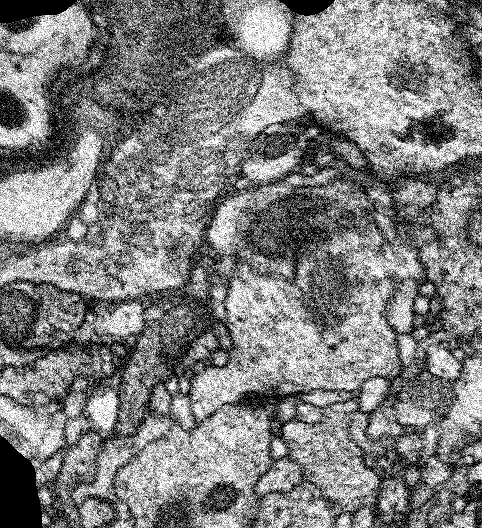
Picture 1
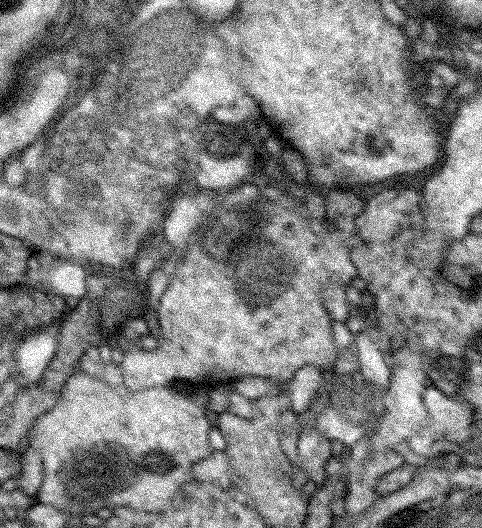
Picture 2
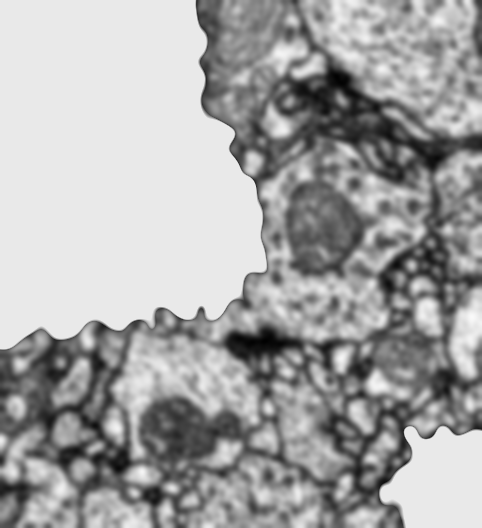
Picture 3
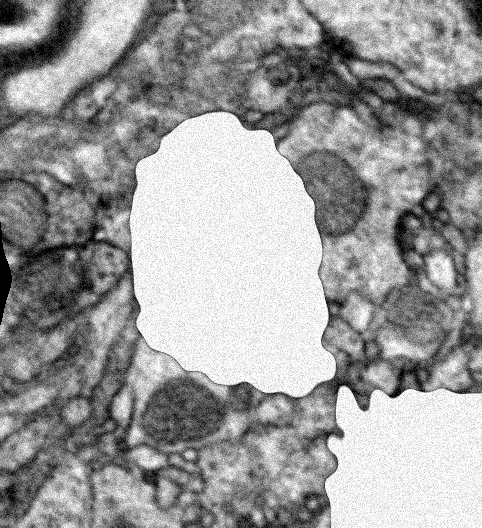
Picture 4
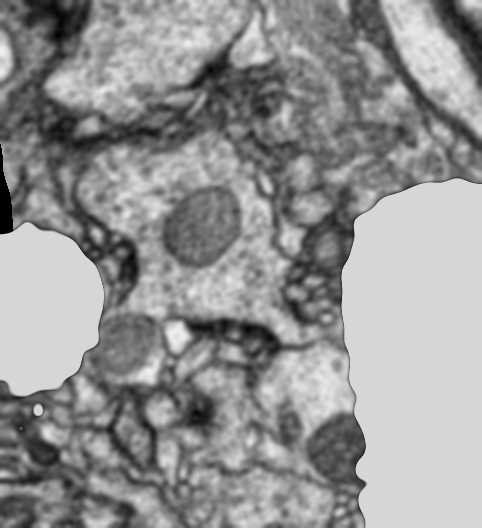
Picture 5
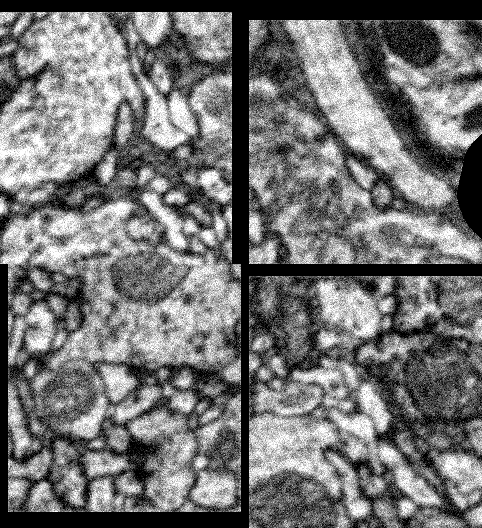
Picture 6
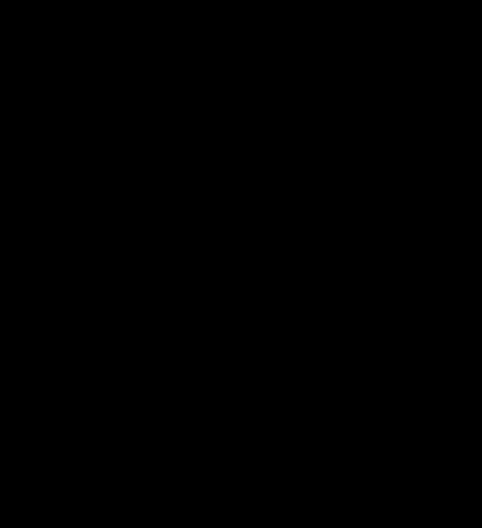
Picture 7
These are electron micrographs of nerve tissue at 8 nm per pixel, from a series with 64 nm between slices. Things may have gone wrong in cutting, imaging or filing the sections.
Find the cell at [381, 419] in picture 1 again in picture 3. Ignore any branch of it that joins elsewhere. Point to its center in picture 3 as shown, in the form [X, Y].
[362, 413]

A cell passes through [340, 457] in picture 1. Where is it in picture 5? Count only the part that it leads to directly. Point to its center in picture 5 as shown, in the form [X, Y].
[220, 401]

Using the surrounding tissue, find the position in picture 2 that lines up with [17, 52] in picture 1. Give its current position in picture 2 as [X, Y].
[1, 32]

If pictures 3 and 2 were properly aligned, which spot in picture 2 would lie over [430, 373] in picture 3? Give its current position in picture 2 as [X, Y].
[376, 414]

